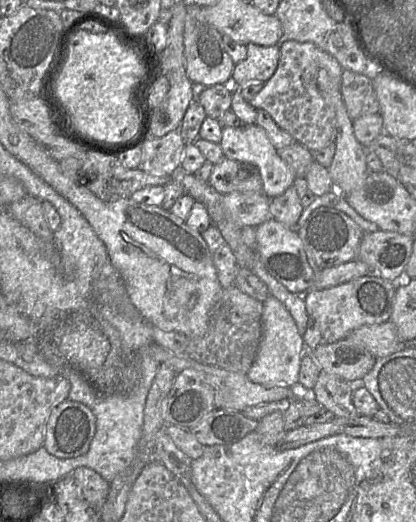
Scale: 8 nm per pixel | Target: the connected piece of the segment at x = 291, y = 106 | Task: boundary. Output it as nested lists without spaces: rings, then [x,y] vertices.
[[[287,40],[283,43],[280,44],[280,57],[279,57],[279,62],[276,71],[270,77],[269,80],[267,80],[264,83],[264,87],[262,90],[253,98],[249,101],[250,105],[253,106],[255,109],[263,109],[266,112],[269,113],[269,115],[273,118],[273,120],[276,122],[276,124],[283,130],[285,130],[287,133],[289,133],[296,142],[302,144],[305,146],[307,149],[309,149],[311,152],[315,152],[319,149],[324,148],[327,146],[330,142],[334,141],[335,137],[335,113],[333,109],[331,109],[324,101],[323,97],[321,96],[318,86],[317,86],[317,74],[320,69],[325,69],[329,75],[335,80],[336,83],[341,83],[341,76],[343,72],[343,68],[340,65],[340,63],[334,58],[332,55],[327,53],[326,51],[322,50],[318,46],[316,46],[314,43],[311,42],[298,42],[295,40]]]

